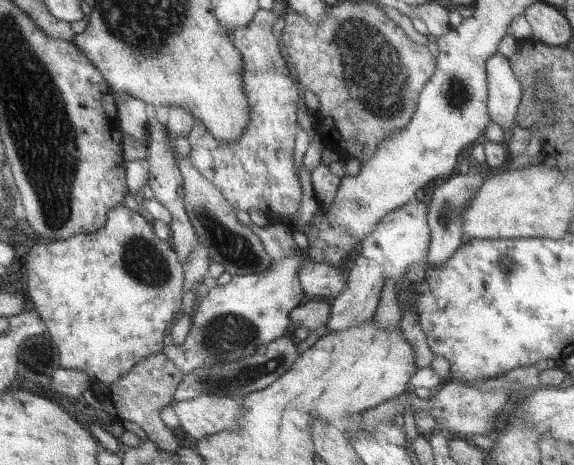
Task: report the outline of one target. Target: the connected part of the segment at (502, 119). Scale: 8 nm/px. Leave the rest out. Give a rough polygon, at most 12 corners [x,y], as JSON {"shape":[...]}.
{"shape":[[509,59],[485,67],[490,120],[508,133],[522,99]]}

